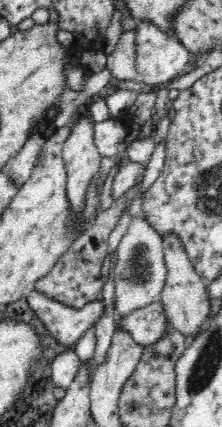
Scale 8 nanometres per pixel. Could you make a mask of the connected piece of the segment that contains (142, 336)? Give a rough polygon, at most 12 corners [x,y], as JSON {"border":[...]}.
{"border":[[160,300],[118,322],[142,347],[169,332]]}

